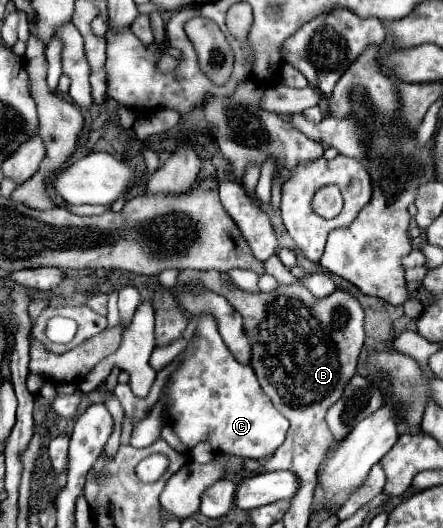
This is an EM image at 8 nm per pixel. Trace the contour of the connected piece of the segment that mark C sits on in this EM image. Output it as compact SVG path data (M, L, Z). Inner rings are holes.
M199 315L197 341L185 353L179 369L169 377L167 393L175 401L169 413L169 425L185 447L195 447L199 441L215 443L215 451L237 457L263 459L273 455L285 441L289 421L275 409L269 397L259 387L259 381L249 365L241 365L223 343L213 317Z

